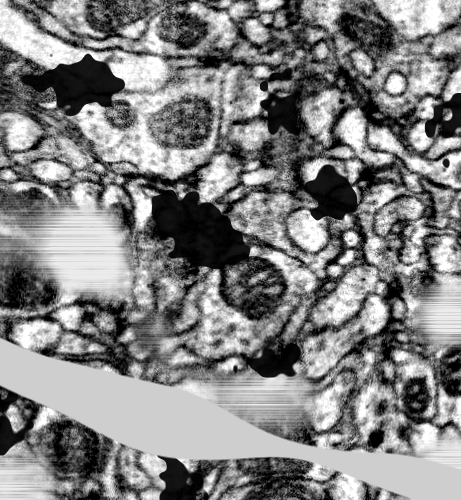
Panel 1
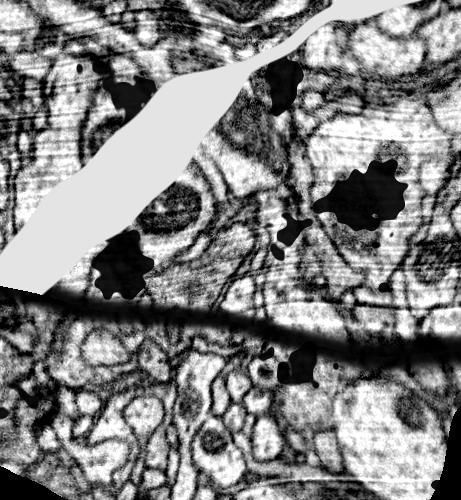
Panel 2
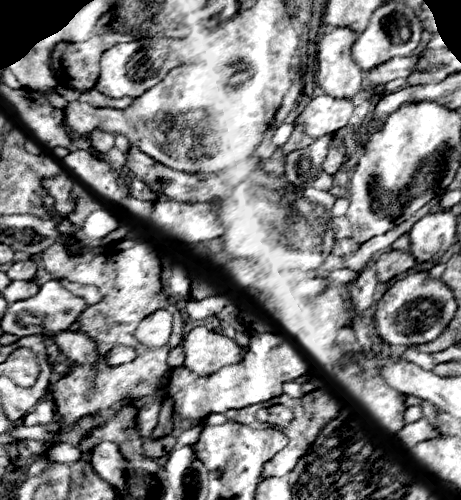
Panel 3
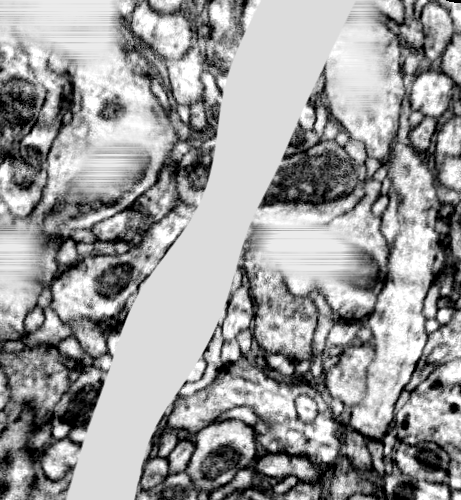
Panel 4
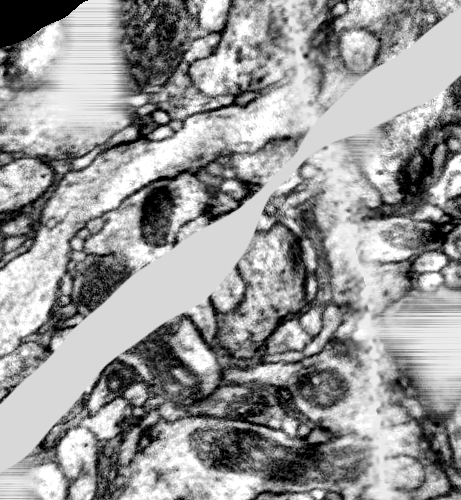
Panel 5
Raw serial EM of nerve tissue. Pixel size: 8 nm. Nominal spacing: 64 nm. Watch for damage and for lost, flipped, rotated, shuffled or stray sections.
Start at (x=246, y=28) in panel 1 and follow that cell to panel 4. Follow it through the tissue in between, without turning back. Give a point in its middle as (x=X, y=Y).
(x=67, y=254)

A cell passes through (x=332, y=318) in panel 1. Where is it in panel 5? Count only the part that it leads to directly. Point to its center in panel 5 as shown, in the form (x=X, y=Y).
(x=271, y=166)

